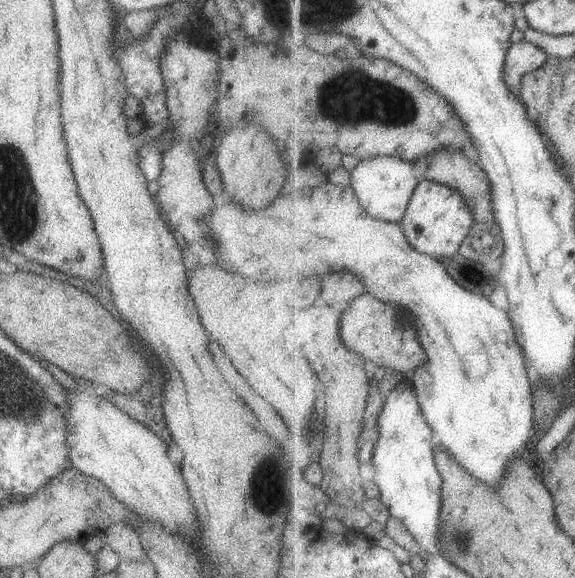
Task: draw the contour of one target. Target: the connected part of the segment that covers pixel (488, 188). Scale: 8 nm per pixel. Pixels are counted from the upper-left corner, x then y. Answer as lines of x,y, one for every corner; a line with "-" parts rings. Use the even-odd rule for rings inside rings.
438,150
428,156
418,158
414,165
421,171
423,178
449,186
451,191
458,190
464,194
468,201
468,206
474,214
477,226
486,222
496,225
496,216
494,216
494,202
492,202
492,186
487,172
478,163
476,156
463,150

